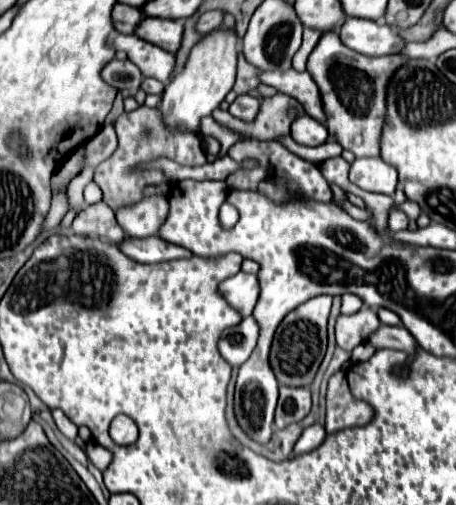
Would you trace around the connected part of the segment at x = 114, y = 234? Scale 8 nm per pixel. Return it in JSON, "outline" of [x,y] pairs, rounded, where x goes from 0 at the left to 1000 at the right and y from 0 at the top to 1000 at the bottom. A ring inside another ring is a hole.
{"outline":[[[226,398],[182,414],[164,430],[156,453],[169,465],[200,465],[200,461],[208,461],[208,465],[217,465],[221,473],[230,473],[239,481],[261,481],[274,469],[265,446],[252,434],[248,414],[239,414],[239,406],[226,402]]]}

